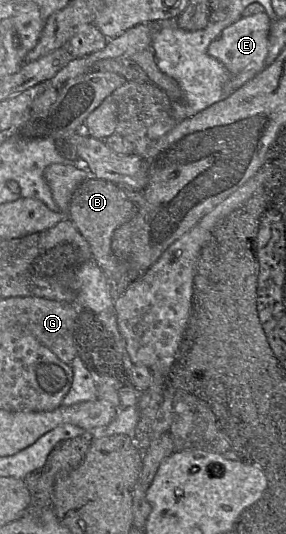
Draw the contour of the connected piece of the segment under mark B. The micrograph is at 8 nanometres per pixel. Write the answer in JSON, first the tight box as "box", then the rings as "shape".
{"box":[67,178,141,299],"shape":[[[98,178],[88,179],[77,188],[67,212],[67,219],[73,222],[88,242],[92,259],[107,275],[113,299],[121,295],[131,282],[141,275],[140,271],[116,257],[111,248],[115,230],[134,218],[137,212],[137,205],[126,196],[118,184]]]}

